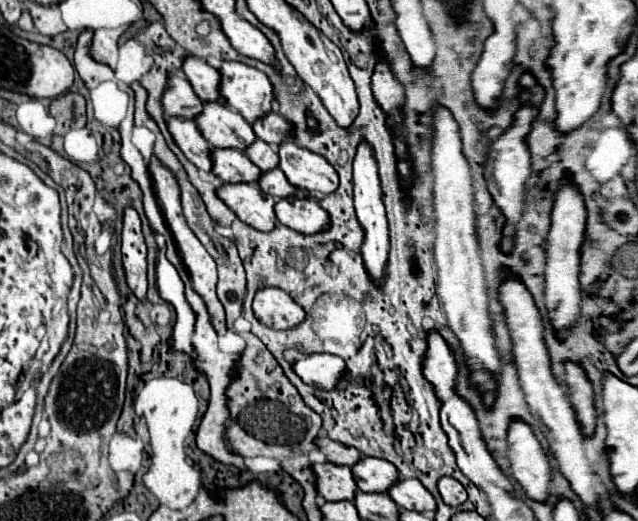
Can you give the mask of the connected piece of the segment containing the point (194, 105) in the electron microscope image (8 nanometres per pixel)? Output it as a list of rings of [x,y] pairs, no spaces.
[[[171,72],[167,92],[163,92],[163,112],[193,120],[203,110],[203,102],[195,96],[183,72]]]

